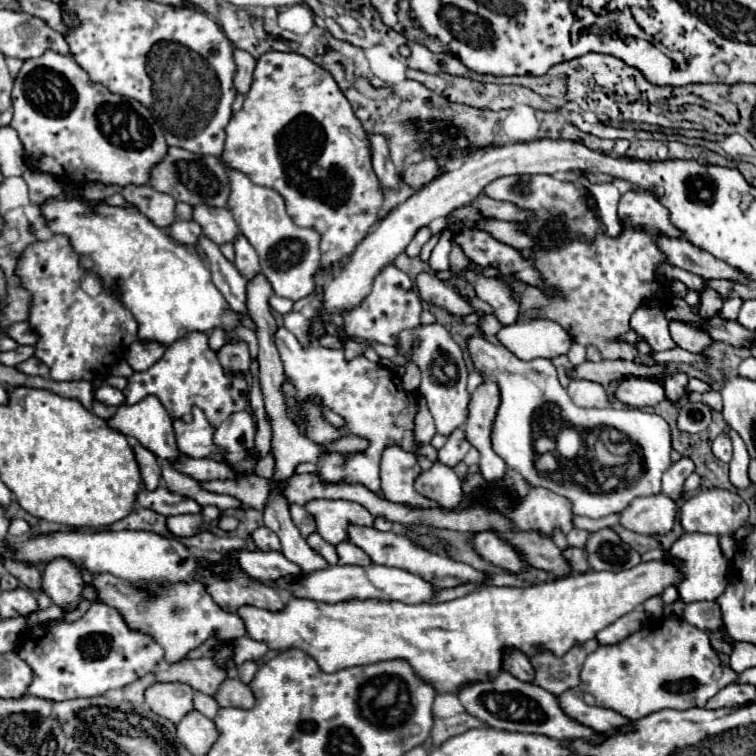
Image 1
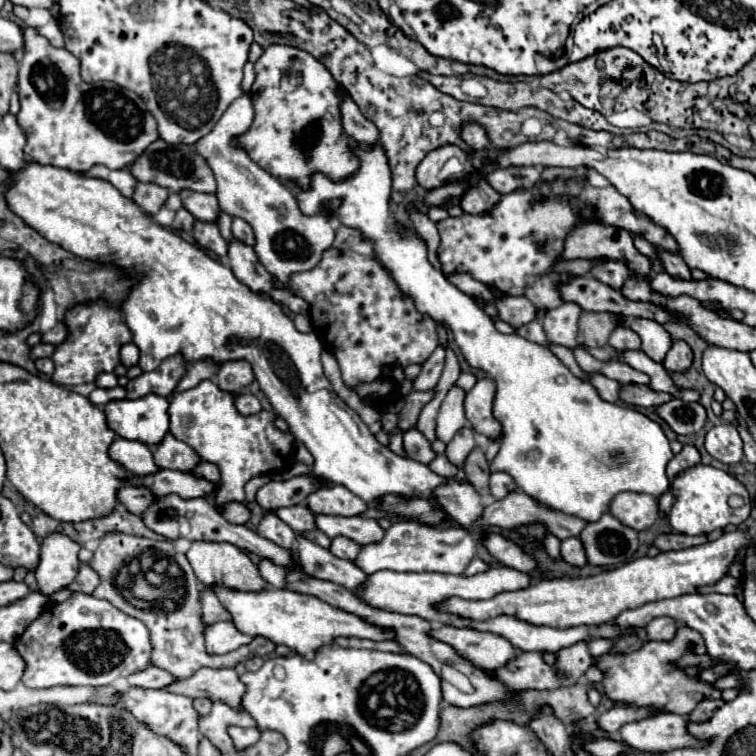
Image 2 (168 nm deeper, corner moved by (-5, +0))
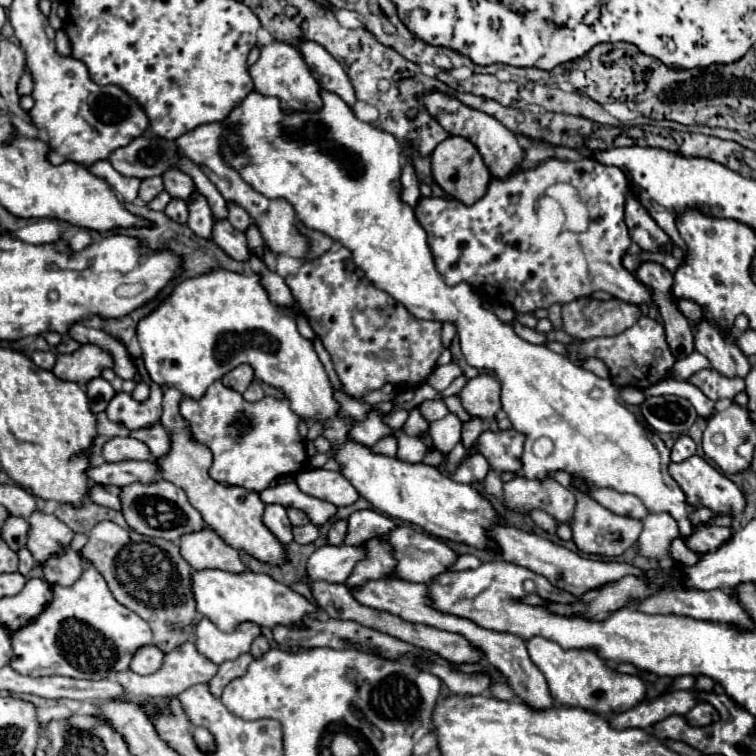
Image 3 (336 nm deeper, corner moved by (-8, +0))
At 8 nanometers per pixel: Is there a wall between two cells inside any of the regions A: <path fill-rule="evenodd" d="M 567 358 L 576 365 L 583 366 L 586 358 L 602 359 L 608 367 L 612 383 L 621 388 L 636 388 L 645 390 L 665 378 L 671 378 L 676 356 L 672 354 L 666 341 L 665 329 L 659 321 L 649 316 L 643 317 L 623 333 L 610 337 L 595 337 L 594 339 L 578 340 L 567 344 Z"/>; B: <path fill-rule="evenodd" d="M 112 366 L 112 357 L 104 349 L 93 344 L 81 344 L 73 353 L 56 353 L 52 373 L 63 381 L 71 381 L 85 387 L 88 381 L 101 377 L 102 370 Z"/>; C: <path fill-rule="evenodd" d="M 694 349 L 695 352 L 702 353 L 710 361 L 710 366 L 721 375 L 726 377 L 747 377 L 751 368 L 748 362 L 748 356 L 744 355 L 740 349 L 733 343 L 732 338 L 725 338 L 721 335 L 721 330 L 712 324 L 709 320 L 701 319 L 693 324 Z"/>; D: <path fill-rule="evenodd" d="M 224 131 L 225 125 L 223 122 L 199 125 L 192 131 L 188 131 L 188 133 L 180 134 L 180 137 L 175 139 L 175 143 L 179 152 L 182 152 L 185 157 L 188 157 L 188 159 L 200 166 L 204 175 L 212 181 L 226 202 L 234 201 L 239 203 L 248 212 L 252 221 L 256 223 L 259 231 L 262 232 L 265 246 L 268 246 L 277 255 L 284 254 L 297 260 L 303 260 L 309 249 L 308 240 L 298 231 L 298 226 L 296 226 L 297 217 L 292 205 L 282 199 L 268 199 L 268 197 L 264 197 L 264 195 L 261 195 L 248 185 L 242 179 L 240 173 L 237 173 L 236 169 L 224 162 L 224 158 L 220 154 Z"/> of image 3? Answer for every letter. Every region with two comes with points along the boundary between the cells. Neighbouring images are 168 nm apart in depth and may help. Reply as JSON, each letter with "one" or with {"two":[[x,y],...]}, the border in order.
{"A":"one","B":"one","C":"one","D":"one"}

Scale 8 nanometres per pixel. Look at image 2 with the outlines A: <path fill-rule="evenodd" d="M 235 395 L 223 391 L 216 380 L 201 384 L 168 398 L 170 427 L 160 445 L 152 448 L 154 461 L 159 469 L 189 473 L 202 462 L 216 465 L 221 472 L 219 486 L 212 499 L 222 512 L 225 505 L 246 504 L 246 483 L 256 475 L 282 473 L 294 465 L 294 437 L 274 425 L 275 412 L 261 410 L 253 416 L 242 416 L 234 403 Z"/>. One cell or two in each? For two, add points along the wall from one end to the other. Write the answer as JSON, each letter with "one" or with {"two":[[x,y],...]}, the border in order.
{"A":{"two":[[169,432],[177,439],[188,444],[202,461]]}}

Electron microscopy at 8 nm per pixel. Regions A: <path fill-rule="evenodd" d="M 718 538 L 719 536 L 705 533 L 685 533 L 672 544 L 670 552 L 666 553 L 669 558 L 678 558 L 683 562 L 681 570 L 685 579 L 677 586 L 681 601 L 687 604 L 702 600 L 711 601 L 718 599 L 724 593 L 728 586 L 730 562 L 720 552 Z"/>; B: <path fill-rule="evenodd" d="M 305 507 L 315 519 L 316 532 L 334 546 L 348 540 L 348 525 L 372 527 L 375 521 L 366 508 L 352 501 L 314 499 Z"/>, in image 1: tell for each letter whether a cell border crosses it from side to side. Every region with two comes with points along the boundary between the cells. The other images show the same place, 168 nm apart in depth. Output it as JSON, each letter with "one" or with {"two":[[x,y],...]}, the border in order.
{"A":"one","B":"one"}

